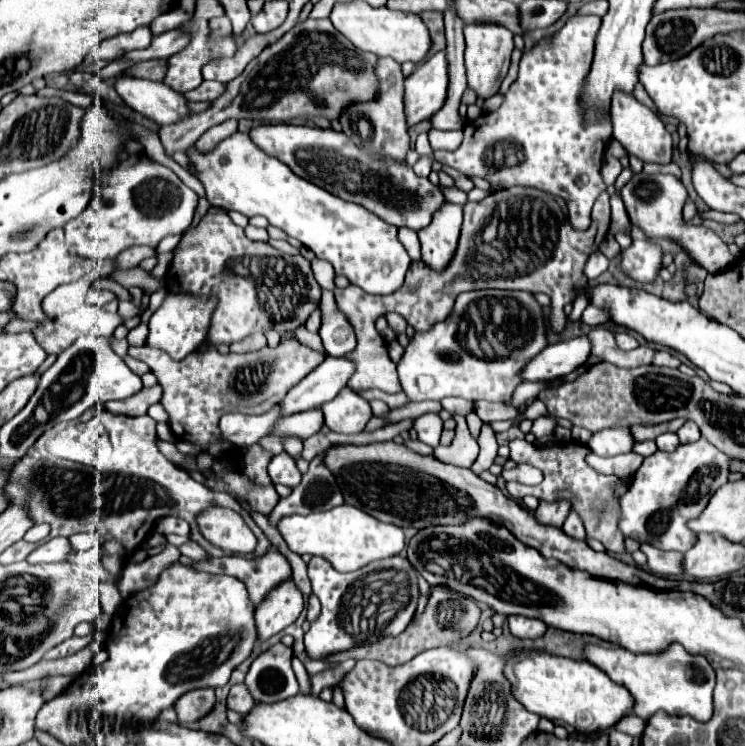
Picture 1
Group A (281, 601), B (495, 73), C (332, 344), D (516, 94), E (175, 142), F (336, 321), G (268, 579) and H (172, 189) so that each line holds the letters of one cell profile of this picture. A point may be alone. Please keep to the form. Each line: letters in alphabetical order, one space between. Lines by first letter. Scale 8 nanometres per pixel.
A
B
C F
D
E
G
H

